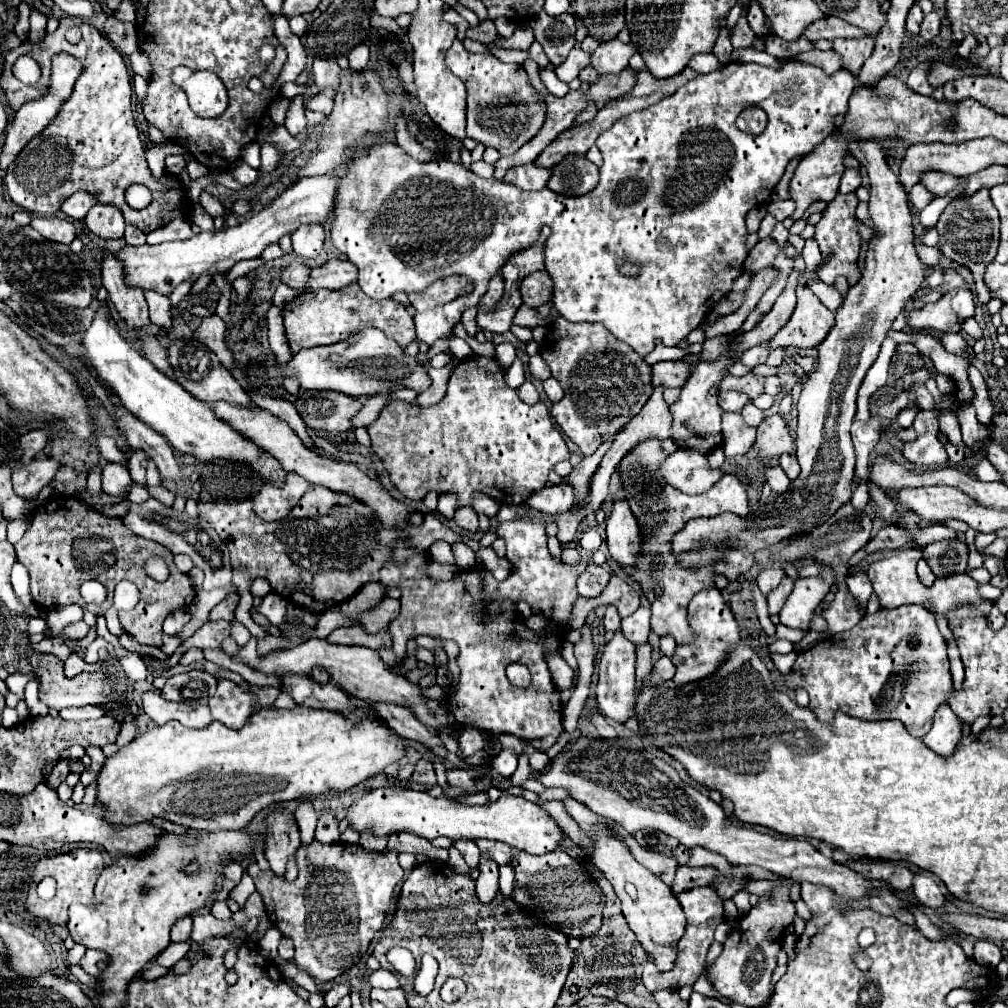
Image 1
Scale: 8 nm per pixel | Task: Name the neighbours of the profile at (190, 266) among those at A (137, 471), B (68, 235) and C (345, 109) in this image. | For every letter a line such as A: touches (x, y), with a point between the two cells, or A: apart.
A: apart
B: apart
C: touches (314, 175)

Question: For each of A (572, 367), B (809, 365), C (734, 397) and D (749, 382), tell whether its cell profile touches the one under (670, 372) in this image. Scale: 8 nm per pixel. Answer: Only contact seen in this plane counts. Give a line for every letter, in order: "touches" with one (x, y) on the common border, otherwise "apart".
A: touches (651, 377)
B: apart
C: apart
D: apart

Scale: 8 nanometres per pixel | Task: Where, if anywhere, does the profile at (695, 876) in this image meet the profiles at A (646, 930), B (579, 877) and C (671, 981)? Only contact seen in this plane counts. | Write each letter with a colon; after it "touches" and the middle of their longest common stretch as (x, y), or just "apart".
A: touches (672, 891)
B: apart
C: touches (692, 888)

